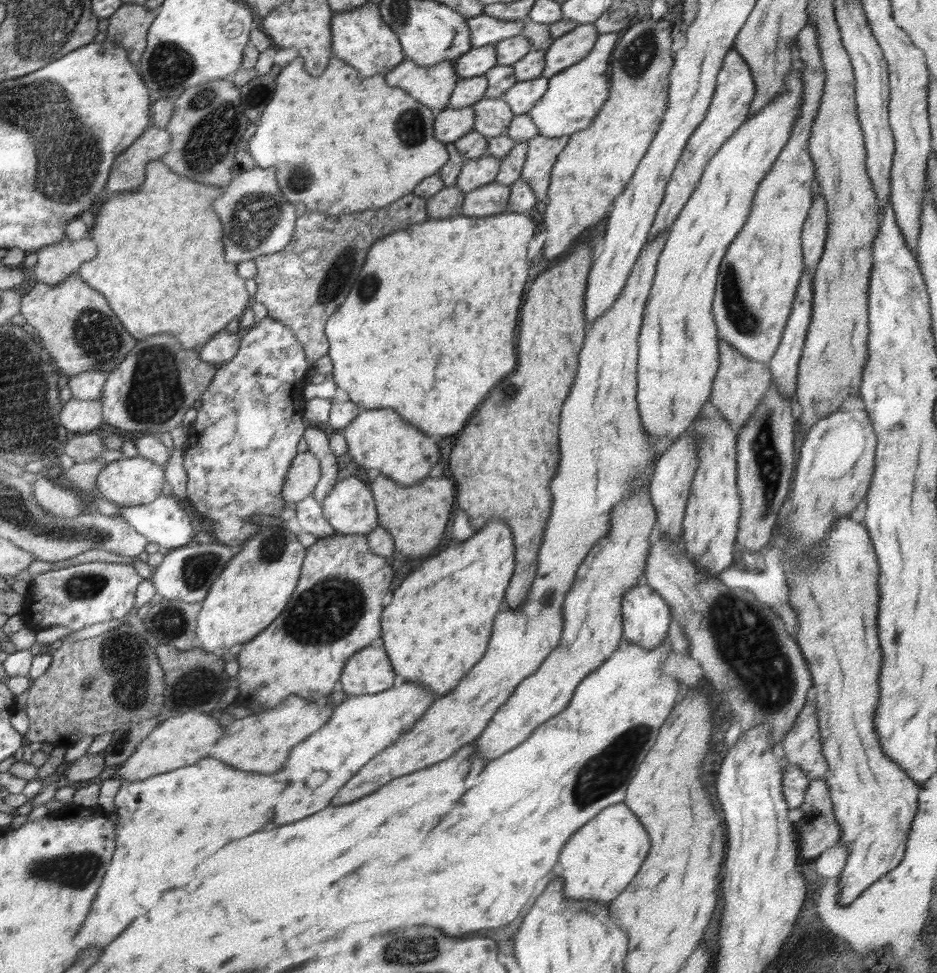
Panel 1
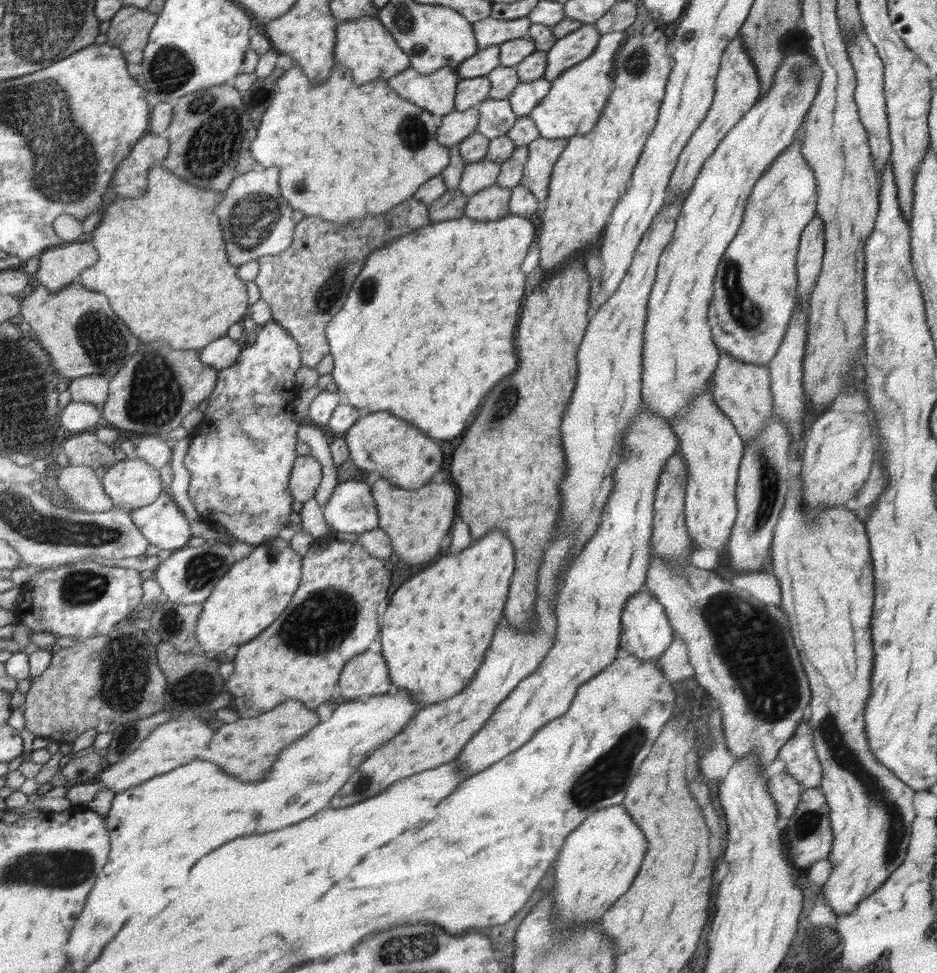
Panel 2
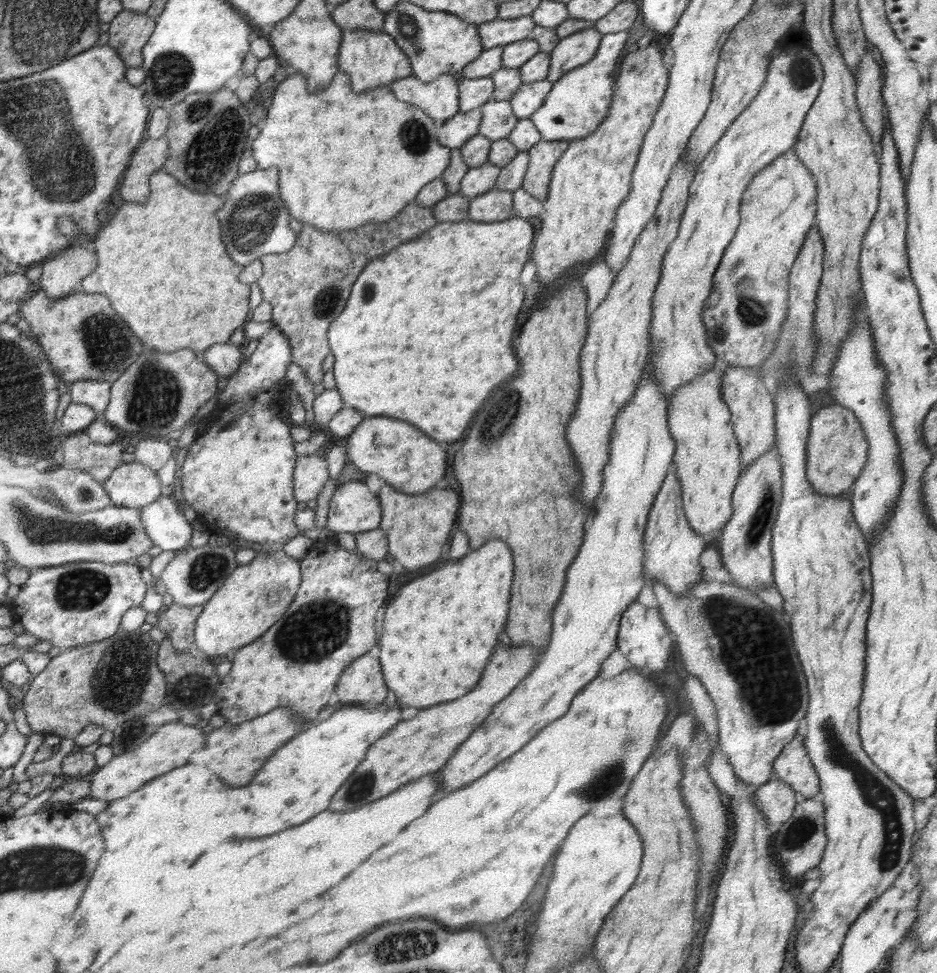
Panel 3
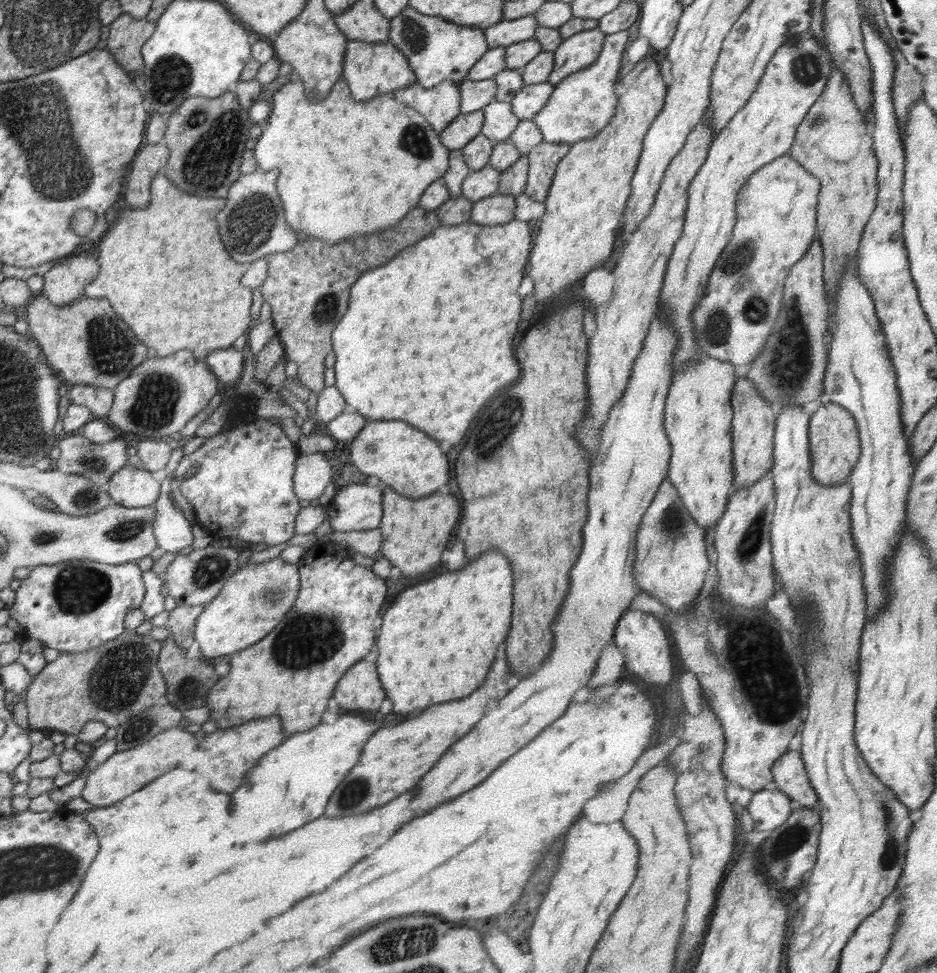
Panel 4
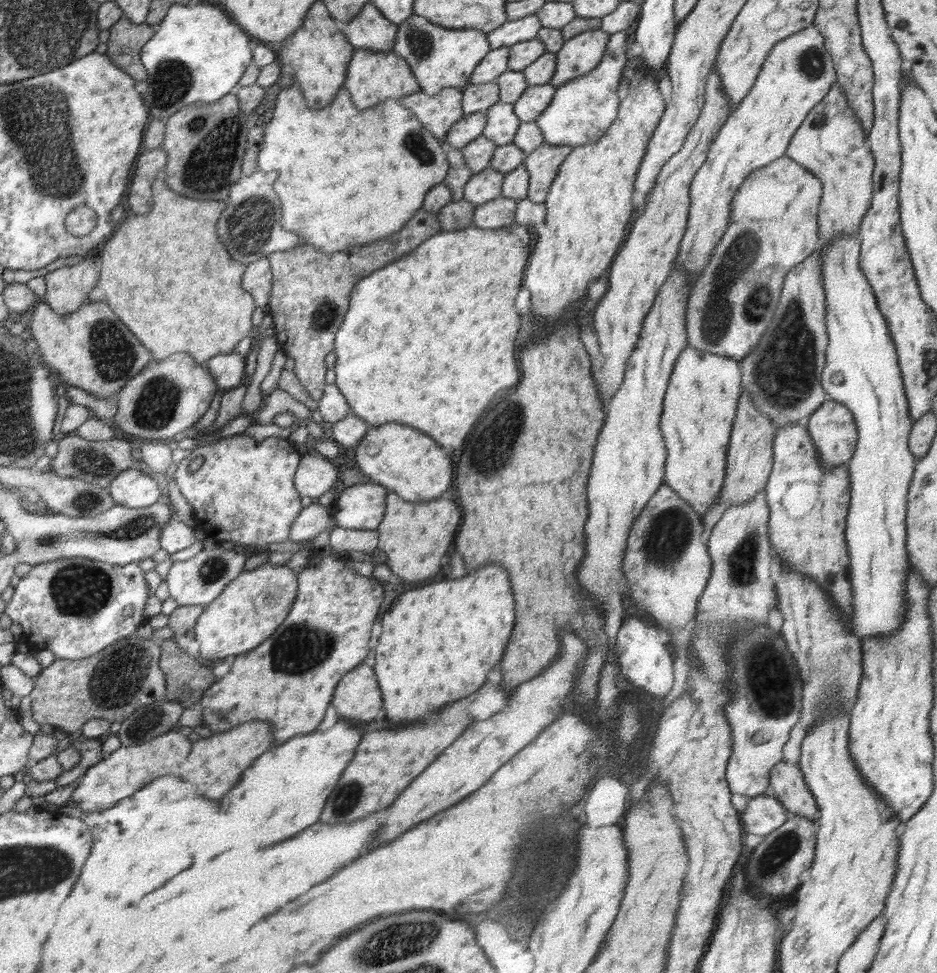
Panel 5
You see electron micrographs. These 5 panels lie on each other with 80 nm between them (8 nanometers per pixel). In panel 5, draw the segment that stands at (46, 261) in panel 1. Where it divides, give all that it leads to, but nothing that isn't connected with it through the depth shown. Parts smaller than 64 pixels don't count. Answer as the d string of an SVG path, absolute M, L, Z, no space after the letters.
M86 257L80 264L58 268L43 278L46 294L43 297L54 313L68 316L88 301L90 292L100 282L101 264Z

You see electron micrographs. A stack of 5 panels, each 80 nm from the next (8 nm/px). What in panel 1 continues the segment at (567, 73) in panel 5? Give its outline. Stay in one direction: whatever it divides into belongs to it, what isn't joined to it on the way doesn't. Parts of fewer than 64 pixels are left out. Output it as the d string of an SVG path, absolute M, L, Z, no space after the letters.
M594 23L579 24L566 34L553 39L544 51L545 67L541 76L552 79L553 76L580 63L595 46L600 33Z

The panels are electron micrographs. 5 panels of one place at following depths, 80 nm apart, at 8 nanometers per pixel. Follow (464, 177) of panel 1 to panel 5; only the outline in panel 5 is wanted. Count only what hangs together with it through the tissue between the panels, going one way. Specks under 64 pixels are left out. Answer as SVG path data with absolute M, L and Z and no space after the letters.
M486 167L482 172L473 174L463 190L463 199L473 202L476 206L486 204L501 196L504 175L497 170Z

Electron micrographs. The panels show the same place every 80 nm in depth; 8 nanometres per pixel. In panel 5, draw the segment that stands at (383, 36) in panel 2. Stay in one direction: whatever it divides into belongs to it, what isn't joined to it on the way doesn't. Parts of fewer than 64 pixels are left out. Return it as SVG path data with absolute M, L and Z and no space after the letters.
M358 50L349 64L344 88L350 93L354 104L359 109L366 110L388 99L398 100L420 91L421 85L418 84L415 75L410 64L393 52Z

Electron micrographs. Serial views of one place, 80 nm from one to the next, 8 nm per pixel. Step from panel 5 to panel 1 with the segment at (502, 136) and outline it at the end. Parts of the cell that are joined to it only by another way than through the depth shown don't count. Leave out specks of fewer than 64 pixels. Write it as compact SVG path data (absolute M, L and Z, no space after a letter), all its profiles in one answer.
M502 97L481 98L472 108L475 114L474 131L487 138L506 135L506 129L514 114Z

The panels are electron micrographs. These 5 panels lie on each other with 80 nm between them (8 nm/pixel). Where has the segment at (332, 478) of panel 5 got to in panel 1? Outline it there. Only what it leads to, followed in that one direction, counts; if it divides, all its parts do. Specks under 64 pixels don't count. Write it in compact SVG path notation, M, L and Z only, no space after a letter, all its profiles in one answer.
M306 451L298 460L294 460L294 468L290 469L290 480L286 480L286 500L297 503L313 494L321 480L321 463L314 453Z

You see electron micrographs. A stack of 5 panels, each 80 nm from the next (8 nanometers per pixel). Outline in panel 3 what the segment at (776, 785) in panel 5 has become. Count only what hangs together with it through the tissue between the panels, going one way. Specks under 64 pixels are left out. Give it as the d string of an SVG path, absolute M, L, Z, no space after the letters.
M796 736L790 744L782 749L776 758L773 768L778 779L790 784L800 799L810 799L819 796L819 778L810 758L806 756L804 739Z

